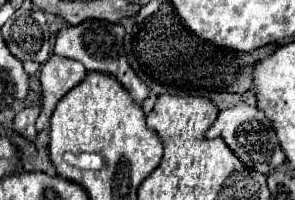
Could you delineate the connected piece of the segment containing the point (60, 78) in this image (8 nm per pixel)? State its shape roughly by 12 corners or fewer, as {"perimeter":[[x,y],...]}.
{"perimeter":[[51,55],[41,65],[43,109],[37,133],[49,123],[57,101],[85,79],[87,69]]}

